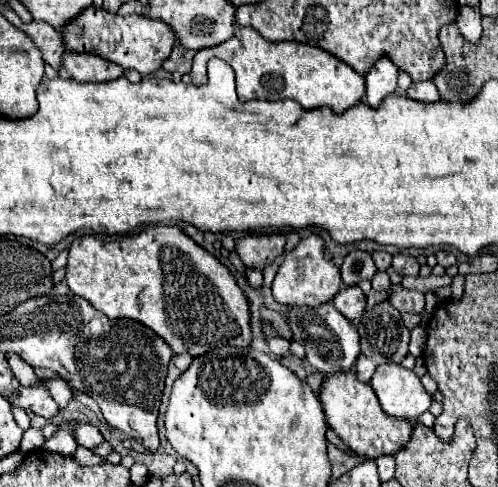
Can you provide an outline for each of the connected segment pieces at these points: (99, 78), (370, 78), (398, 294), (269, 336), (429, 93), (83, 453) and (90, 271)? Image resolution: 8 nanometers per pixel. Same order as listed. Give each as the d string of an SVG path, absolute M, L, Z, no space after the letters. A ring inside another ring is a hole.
M64 52L64 66L68 74L78 82L110 82L124 76L124 68L92 54Z
M388 56L376 60L372 70L366 74L366 102L376 108L384 96L392 94L396 90L398 80L398 68L388 60Z
M390 286L388 290L388 302L398 312L422 312L424 310L424 294L416 290L406 290L404 286Z
M264 324L264 334L266 334L266 340L268 340L268 346L270 350L276 354L276 356L284 356L288 350L290 350L290 340L284 340L280 336L276 336L268 324Z
M430 80L428 82L412 82L406 96L412 100L420 100L420 102L438 102L440 100L436 86Z
M78 446L78 450L74 452L74 456L76 456L76 462L78 462L78 464L84 464L84 466L96 466L96 464L106 462L104 458L96 456L92 450L88 450L88 448L84 448L84 446Z
M148 226L142 234L102 242L96 236L80 236L72 242L66 266L68 288L86 298L108 318L132 318L164 338L174 354L206 354L218 346L250 348L250 302L236 284L232 272L208 250L196 244L180 226Z

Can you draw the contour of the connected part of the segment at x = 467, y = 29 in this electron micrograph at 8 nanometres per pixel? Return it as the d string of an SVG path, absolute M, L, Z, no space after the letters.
M462 6L458 10L458 18L456 18L456 24L462 32L462 36L470 42L478 42L480 40L480 34L482 34L482 26L480 26L480 10L472 8L472 6Z

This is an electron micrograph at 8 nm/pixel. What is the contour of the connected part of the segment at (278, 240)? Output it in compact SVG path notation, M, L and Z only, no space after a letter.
M268 234L268 236L244 236L236 240L236 252L246 268L258 268L272 264L286 246L286 234Z

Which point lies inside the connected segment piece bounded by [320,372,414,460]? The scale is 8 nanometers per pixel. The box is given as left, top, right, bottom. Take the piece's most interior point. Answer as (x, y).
(352, 410)

